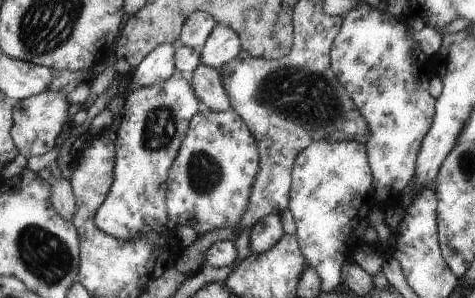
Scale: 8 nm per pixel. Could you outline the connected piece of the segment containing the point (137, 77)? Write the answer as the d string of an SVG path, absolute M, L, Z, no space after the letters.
M174 43L157 46L132 72L132 82L137 86L148 87L168 81L175 72L176 49Z

